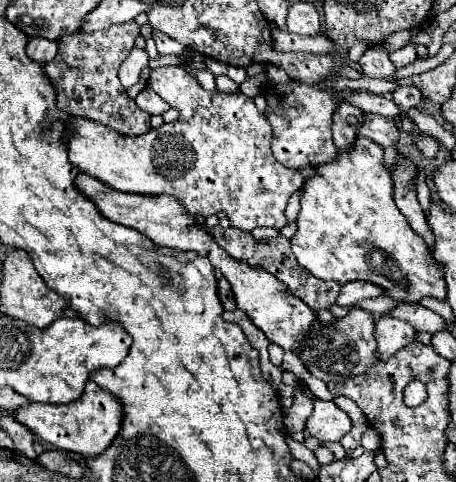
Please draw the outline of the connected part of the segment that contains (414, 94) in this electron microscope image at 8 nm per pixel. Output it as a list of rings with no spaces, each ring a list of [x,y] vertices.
[[[402,86],[394,90],[394,102],[402,108],[400,116],[406,116],[406,110],[410,106],[418,106],[422,100],[422,90],[416,86]]]

